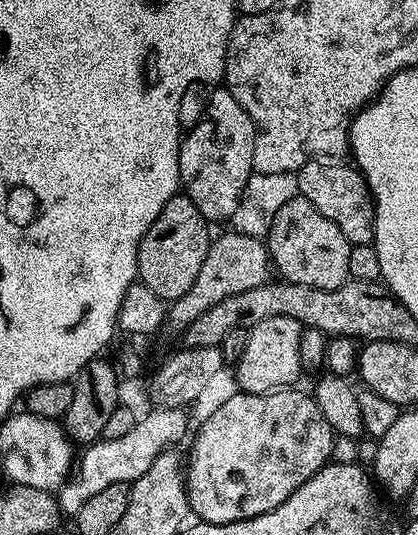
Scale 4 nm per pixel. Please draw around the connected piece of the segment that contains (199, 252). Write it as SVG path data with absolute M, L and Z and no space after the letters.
M176 193L161 209L157 221L149 225L145 237L139 243L137 253L138 282L144 283L157 297L170 301L181 297L193 288L194 281L201 270L201 263L205 260L206 251L213 240L212 233L207 232L209 224L199 214L197 205L186 193Z

